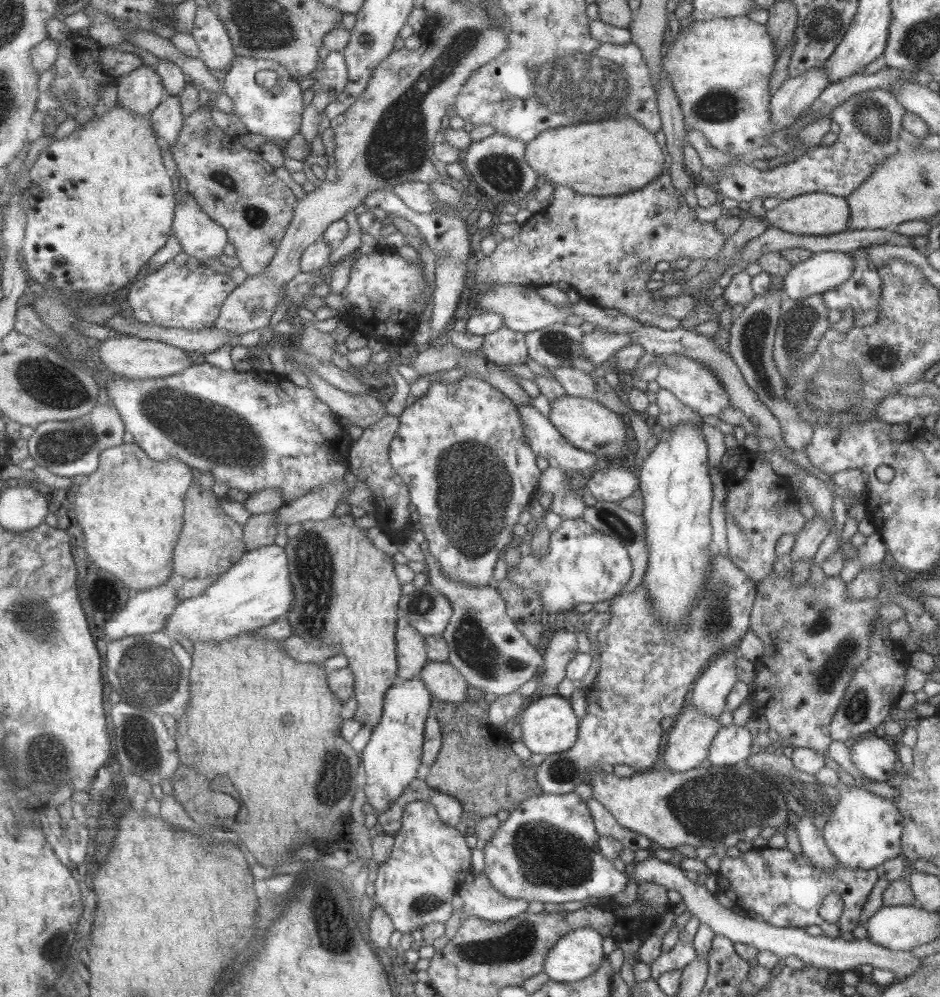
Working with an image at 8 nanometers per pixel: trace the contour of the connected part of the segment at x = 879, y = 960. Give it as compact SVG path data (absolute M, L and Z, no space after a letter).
M647 857L643 861L637 861L628 874L628 880L634 880L636 884L651 882L664 885L675 890L680 896L680 907L687 909L695 916L699 923L709 925L715 935L723 935L734 942L752 944L758 951L768 950L778 956L779 962L783 962L787 956L797 956L805 965L843 972L861 966L871 966L881 970L890 970L898 980L911 976L922 965L921 958L915 957L909 951L898 951L883 948L873 944L873 941L865 939L844 940L841 937L831 938L825 935L811 936L802 928L783 928L767 924L761 918L747 917L741 913L735 913L727 909L715 900L711 892L704 886L692 882L683 875L679 866L670 865L657 860L655 857Z

